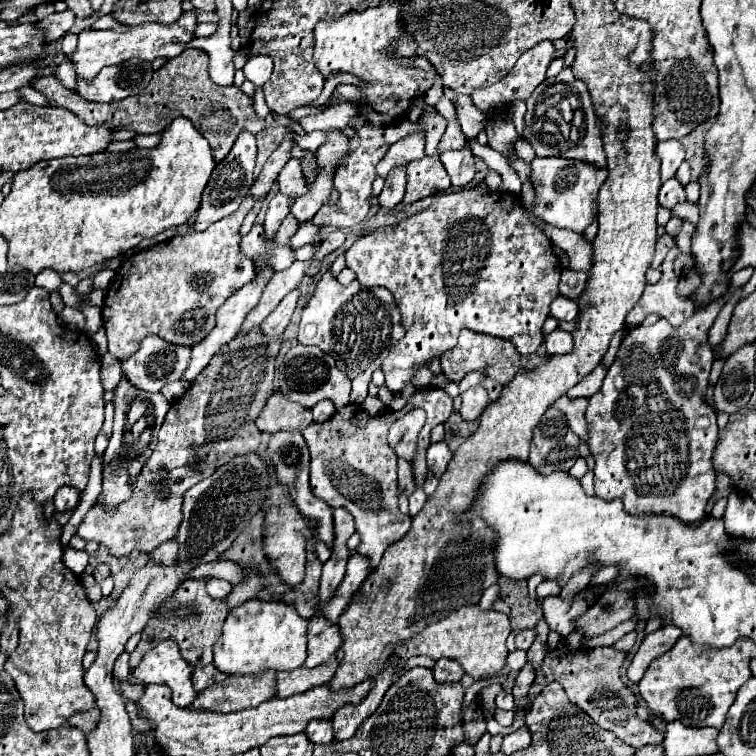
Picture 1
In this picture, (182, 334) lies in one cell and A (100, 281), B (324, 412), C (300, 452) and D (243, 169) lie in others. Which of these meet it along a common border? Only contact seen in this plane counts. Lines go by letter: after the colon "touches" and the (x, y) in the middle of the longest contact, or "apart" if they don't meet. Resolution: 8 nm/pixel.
A: touches (113, 280)
B: apart
C: apart
D: touches (220, 219)

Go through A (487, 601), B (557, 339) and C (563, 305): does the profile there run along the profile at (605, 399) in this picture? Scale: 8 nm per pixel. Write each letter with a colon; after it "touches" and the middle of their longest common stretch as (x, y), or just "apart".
A: apart
B: apart
C: apart

